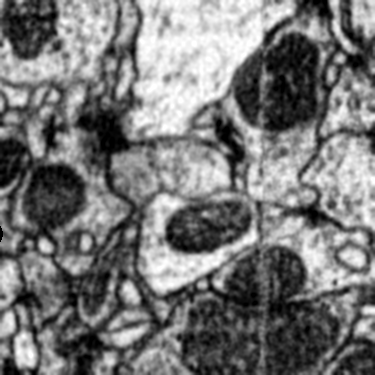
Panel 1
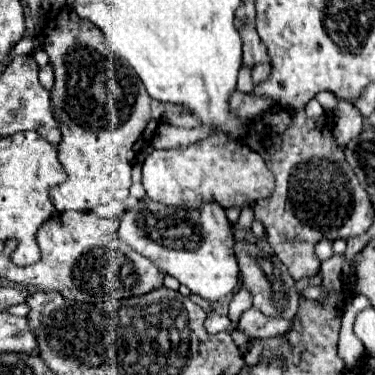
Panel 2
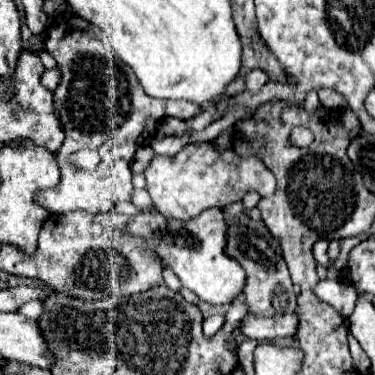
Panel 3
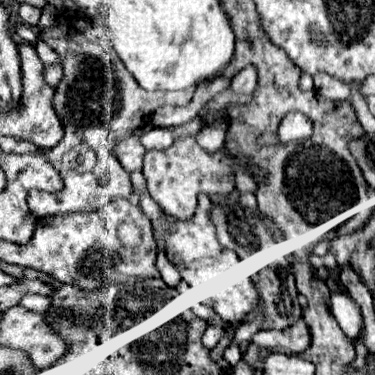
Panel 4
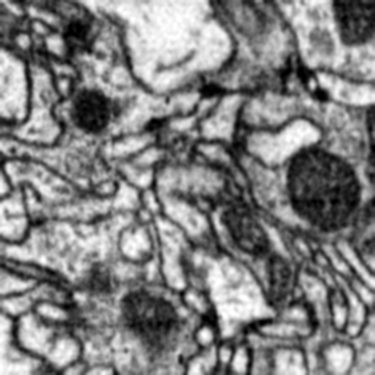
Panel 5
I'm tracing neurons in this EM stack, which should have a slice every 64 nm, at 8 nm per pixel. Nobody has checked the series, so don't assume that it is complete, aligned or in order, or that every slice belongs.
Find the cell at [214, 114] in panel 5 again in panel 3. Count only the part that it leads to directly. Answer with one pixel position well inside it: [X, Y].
[254, 81]

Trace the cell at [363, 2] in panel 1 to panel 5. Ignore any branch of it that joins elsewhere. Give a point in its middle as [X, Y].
[8, 75]

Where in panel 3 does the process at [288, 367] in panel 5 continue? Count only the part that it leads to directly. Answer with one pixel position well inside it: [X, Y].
[274, 366]

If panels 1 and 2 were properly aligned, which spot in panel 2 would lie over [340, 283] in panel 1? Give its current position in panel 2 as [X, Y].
[34, 283]

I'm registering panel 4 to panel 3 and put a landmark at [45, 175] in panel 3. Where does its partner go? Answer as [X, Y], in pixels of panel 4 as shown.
[44, 173]

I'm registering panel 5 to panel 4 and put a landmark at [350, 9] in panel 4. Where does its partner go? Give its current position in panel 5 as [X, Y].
[354, 15]

